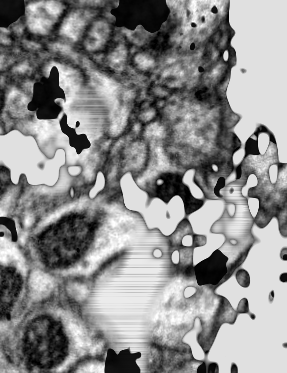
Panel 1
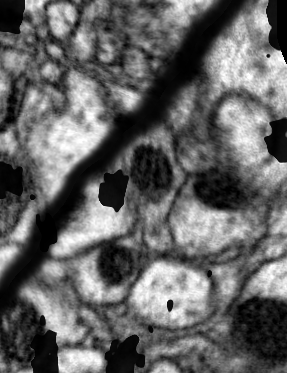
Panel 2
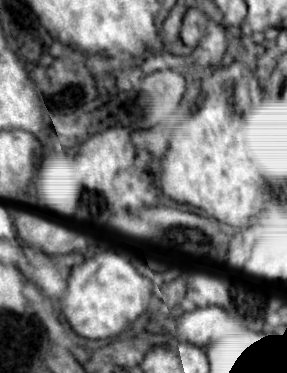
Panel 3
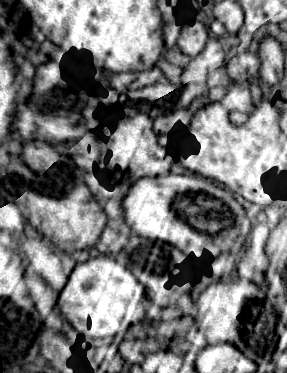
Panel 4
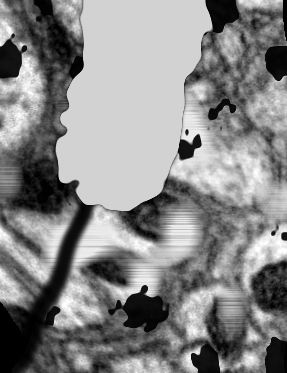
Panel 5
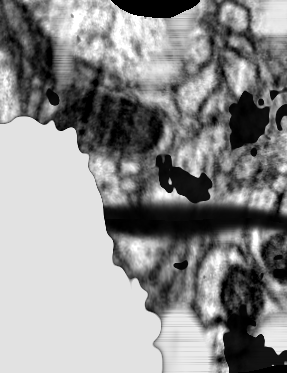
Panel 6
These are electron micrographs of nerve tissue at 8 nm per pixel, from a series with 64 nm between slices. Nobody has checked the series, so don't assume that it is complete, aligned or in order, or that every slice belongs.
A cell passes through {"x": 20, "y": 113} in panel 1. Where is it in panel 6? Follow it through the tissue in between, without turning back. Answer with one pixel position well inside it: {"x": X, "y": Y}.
{"x": 241, "y": 75}

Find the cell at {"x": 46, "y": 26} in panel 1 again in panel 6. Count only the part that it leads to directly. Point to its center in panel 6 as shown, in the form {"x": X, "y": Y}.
{"x": 237, "y": 19}

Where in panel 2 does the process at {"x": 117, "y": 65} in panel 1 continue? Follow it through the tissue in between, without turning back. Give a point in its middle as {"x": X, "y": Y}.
{"x": 134, "y": 65}

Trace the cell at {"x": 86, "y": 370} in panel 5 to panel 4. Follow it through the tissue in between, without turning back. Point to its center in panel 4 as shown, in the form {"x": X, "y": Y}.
{"x": 107, "y": 358}

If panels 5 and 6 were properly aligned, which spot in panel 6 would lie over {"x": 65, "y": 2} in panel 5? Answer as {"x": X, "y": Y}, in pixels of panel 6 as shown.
{"x": 50, "y": 6}

